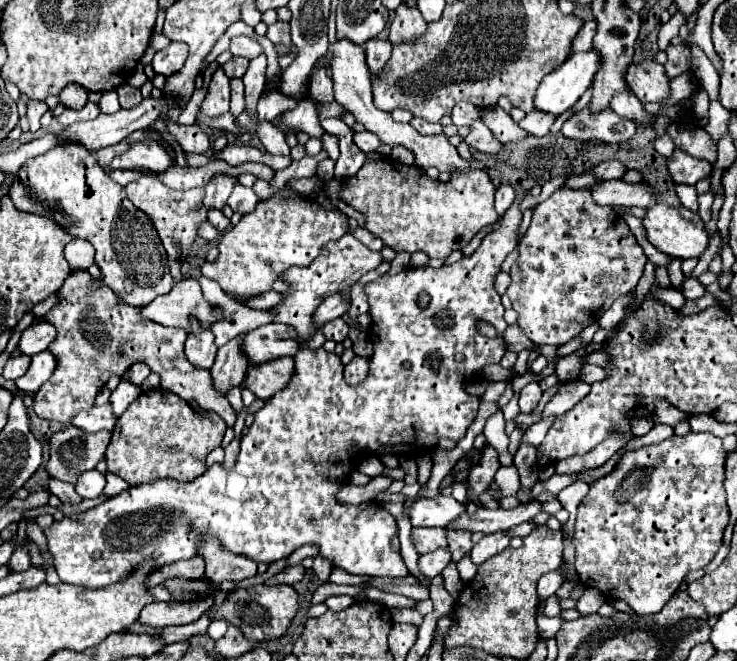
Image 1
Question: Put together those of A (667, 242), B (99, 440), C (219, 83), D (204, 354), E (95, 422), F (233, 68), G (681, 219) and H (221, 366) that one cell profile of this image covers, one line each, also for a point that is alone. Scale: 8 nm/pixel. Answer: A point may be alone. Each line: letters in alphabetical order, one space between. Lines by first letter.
A G
B
C
D
E
F
H

